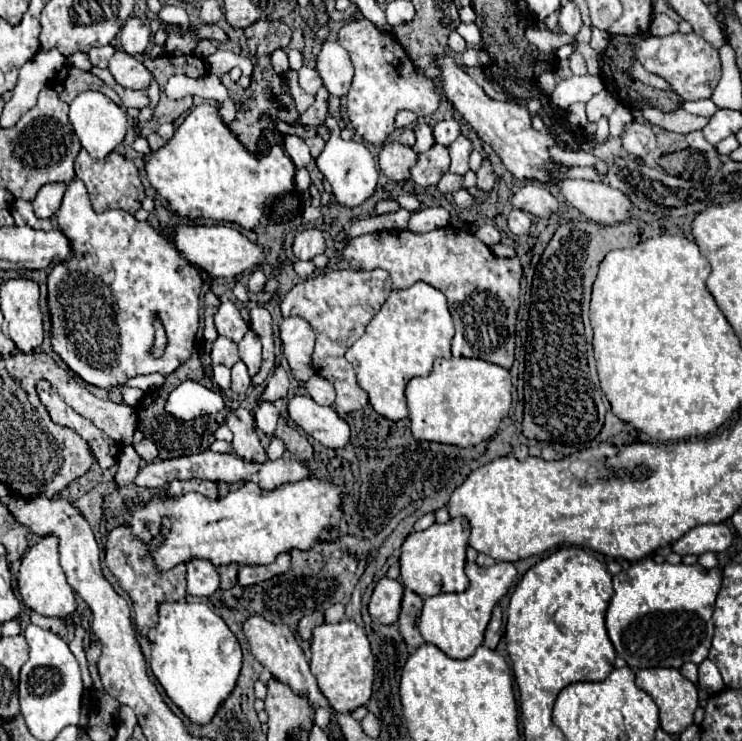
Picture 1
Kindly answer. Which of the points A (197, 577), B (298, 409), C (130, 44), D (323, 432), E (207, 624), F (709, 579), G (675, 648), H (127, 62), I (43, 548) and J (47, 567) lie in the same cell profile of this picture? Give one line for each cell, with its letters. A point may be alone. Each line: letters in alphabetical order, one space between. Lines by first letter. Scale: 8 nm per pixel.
A
B D
C
E
F G
H
I J

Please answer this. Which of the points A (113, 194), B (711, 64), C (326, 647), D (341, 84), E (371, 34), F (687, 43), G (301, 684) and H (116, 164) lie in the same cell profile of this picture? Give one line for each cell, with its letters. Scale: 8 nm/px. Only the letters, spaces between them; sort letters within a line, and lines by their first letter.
A H
B F
C
D
E
G

